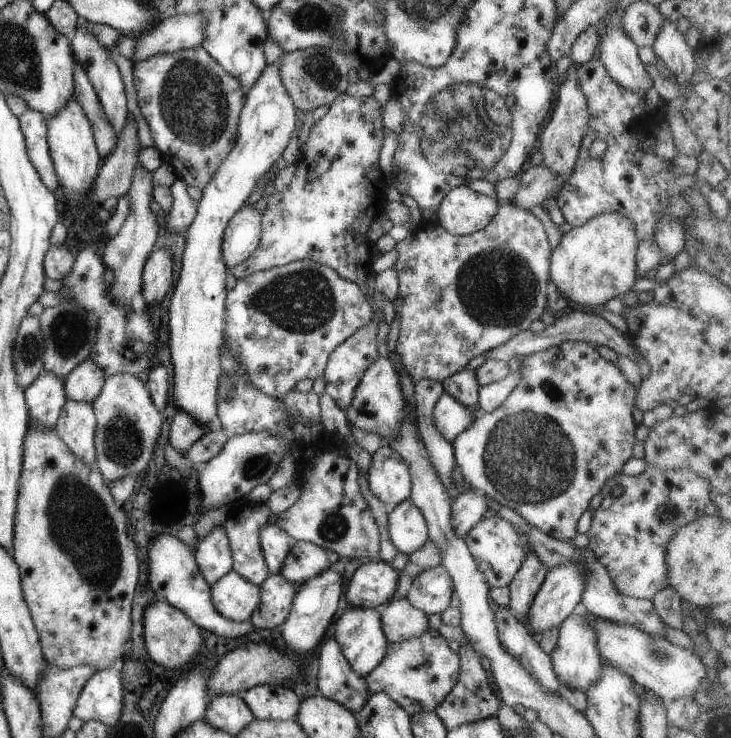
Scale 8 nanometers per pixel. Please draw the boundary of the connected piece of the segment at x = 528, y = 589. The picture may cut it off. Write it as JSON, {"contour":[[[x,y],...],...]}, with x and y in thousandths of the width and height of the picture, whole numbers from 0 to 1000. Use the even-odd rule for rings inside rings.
{"contour":[[[725,747],[696,791],[696,824],[710,841],[721,847],[721,827],[746,785],[750,770],[731,747]]]}

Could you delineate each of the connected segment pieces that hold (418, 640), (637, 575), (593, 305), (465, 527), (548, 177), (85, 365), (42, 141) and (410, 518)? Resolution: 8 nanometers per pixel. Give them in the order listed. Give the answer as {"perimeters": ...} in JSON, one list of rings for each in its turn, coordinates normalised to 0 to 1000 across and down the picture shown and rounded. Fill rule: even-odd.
{"perimeters":[[[[585,851],[573,863],[532,870],[523,897],[498,917],[508,939],[528,939],[564,970],[595,963],[627,924],[628,911],[628,886],[613,877],[611,864],[602,855]]],[[[885,630],[885,633],[874,644],[870,645],[843,642],[834,646],[825,656],[825,660],[822,661],[825,679],[821,683],[821,687],[813,691],[808,703],[807,718],[803,718],[802,721],[807,730],[807,737],[803,743],[814,751],[814,755],[818,757],[818,762],[822,762],[829,768],[829,772],[832,778],[836,780],[841,797],[845,798],[845,802],[850,806],[858,809],[867,809],[871,812],[891,813],[891,810],[897,805],[897,802],[915,793],[915,787],[912,786],[912,764],[910,757],[914,736],[917,734],[919,725],[932,713],[936,713],[945,705],[949,705],[951,702],[955,702],[956,699],[960,699],[966,696],[969,692],[971,692],[973,690],[971,684],[973,678],[970,675],[971,663],[973,659],[969,656],[969,652],[964,648],[960,648],[959,644],[952,642],[949,638],[941,636],[911,636],[911,634],[906,638],[904,636],[896,633],[895,630]],[[841,659],[848,659],[848,661],[851,661],[852,664],[845,673],[840,673],[836,668],[837,661],[840,661]]],[[[840,286],[815,291],[796,306],[784,308],[777,316],[770,317],[767,328],[754,341],[754,362],[751,363],[754,382],[777,407],[817,421],[825,417],[825,413],[836,404],[865,392],[873,375],[873,332],[874,325],[866,301],[858,293]]],[[[643,664],[627,671],[617,686],[617,709],[624,726],[635,730],[639,721],[661,702],[669,686],[670,675],[659,667]]],[[[747,224],[720,226],[709,243],[709,260],[699,276],[720,285],[740,276],[747,268],[758,267],[777,244],[772,237],[756,234]]],[[[123,485],[100,499],[88,516],[92,542],[129,545],[138,533],[146,509]]],[[[38,145],[26,167],[37,198],[37,210],[66,257],[81,262],[83,249],[77,236],[64,191],[64,161],[55,150]]],[[[560,676],[532,688],[532,724],[544,747],[562,752],[585,730],[579,694]]]]}

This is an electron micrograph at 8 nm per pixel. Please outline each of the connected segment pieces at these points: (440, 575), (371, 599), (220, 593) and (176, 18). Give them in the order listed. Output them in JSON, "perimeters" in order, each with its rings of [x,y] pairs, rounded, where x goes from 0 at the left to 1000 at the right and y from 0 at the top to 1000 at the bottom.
{"perimeters":[[[[605,764],[580,771],[562,789],[557,814],[572,827],[588,832],[605,832],[616,822],[622,805],[616,776]]],[[[527,760],[497,763],[482,780],[473,797],[473,810],[477,822],[501,822],[516,825],[523,817],[534,814],[544,794],[546,774],[536,768],[536,763]]],[[[317,771],[289,793],[291,822],[317,841],[339,841],[357,812],[357,797]]],[[[275,18],[241,19],[219,26],[204,42],[186,51],[185,75],[179,81],[182,89],[212,73],[237,72],[275,62],[278,27]]]]}

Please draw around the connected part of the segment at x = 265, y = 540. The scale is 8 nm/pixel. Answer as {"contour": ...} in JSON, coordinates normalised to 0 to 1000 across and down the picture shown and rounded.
{"contour":[[[364,709],[354,724],[364,764],[372,779],[383,776],[402,732],[376,709]]]}

